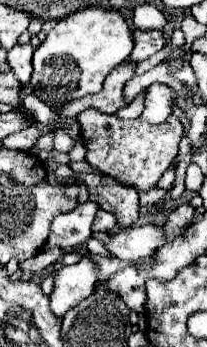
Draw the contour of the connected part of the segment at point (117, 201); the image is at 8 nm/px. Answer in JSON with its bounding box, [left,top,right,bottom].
[79,173,139,229]

